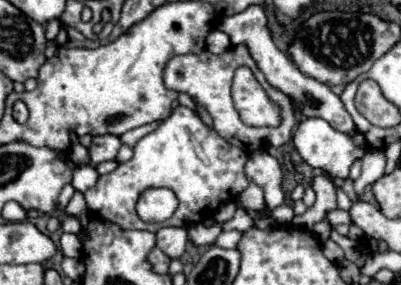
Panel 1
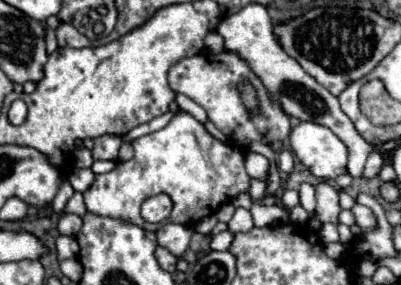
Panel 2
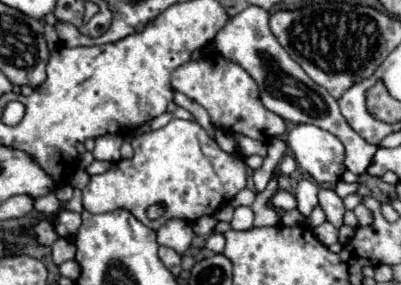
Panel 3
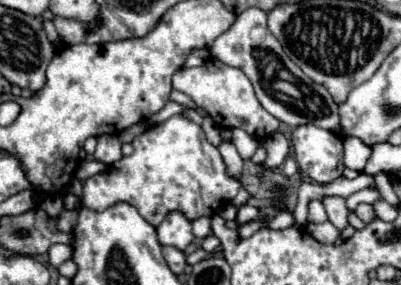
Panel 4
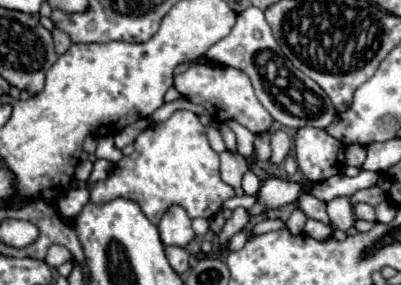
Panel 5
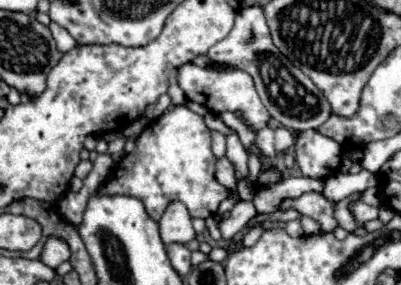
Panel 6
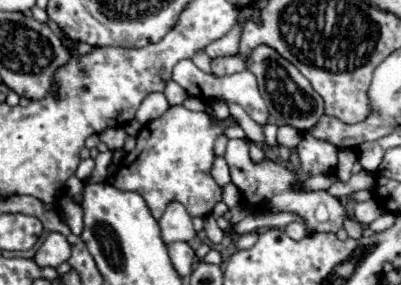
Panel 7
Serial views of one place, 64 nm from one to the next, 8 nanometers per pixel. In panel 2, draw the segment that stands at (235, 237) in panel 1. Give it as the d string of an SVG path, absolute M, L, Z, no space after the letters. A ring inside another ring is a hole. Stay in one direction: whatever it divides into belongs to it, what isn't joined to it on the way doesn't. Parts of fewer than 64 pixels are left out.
M220 232L218 236L214 236L210 240L210 248L212 250L228 250L232 240L234 240L234 232Z

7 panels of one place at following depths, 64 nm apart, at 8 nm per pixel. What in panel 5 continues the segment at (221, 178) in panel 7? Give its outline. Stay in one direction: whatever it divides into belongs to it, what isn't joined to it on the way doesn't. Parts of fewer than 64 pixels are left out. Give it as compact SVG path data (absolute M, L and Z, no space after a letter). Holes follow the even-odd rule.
M224 150L220 154L220 174L222 174L222 180L226 184L234 186L238 196L244 196L240 182L242 182L242 176L246 174L246 170L248 170L248 162L246 162L244 156L240 156L236 152L228 152L228 150Z

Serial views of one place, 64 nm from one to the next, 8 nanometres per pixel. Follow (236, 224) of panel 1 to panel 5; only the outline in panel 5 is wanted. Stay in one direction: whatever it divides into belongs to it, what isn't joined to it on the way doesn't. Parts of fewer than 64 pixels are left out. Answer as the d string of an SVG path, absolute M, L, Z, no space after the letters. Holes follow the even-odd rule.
M270 178L262 184L260 194L258 194L258 202L248 210L248 214L258 216L264 208L280 208L288 202L294 202L302 190L304 188L302 188L300 182Z

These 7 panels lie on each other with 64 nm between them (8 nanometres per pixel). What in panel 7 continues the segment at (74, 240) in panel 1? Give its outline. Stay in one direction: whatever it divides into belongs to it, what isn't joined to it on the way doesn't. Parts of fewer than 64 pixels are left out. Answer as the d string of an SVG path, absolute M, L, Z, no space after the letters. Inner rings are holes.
M48 234L44 244L40 246L38 254L36 254L36 262L38 266L52 266L58 268L62 262L66 262L70 258L70 244L62 234Z

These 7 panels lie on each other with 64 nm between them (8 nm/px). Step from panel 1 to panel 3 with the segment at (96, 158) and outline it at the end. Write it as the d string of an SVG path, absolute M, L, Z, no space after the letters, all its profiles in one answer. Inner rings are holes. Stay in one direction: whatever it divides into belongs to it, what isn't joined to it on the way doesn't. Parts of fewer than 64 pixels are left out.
M106 134L96 138L96 160L108 160L108 162L118 162L120 160L120 146L124 138L120 134Z

